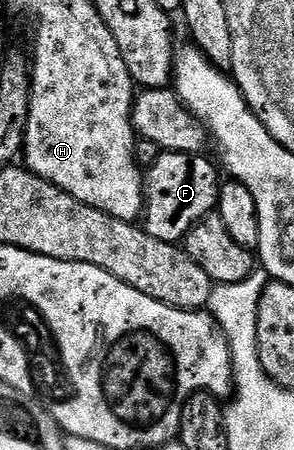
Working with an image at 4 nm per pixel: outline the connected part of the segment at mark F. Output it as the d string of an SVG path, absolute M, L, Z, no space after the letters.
M162 152L144 174L144 229L148 236L161 242L181 243L188 232L200 220L215 213L218 204L220 170L206 159L205 153L185 154L184 152Z

